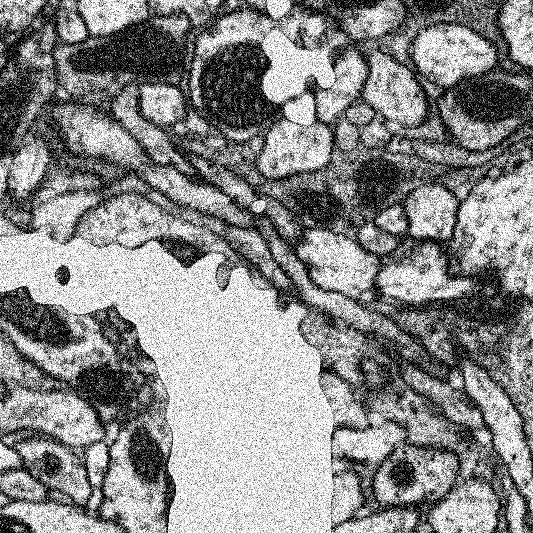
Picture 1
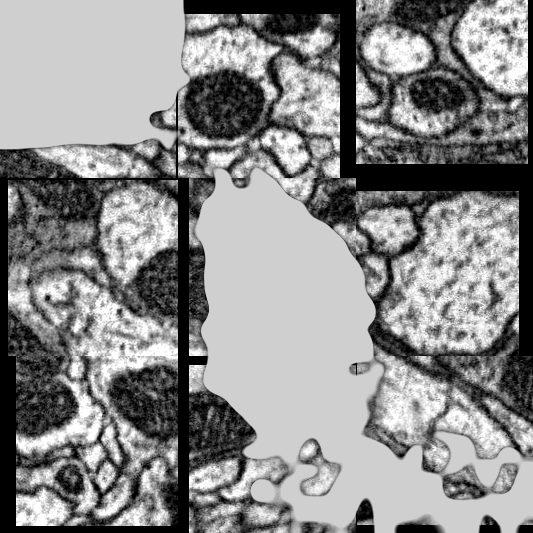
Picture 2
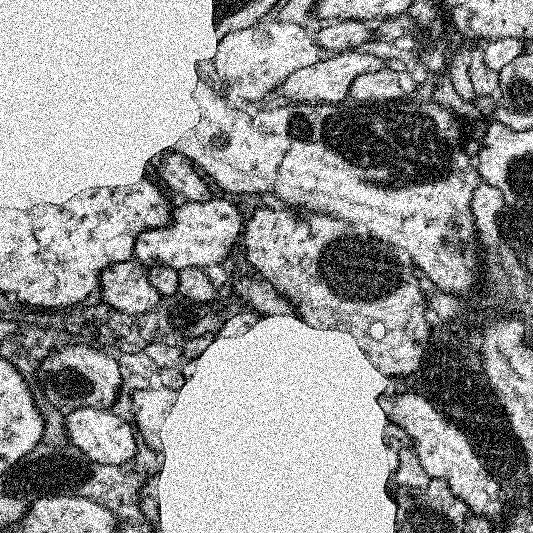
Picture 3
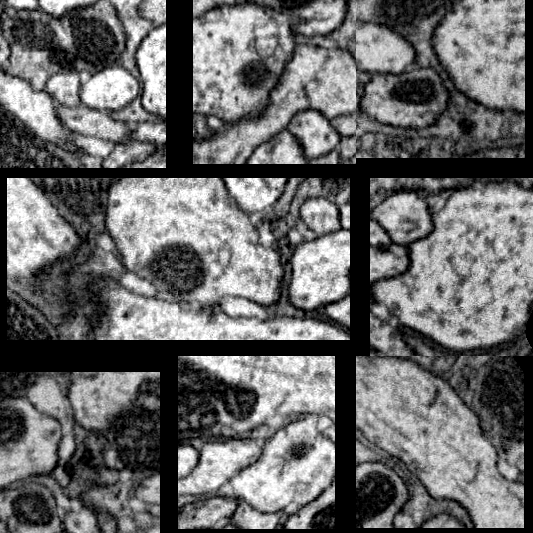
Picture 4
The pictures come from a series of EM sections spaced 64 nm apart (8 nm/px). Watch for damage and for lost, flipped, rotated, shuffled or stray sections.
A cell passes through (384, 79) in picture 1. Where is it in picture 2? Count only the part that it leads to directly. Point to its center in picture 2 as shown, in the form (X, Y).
(314, 102)

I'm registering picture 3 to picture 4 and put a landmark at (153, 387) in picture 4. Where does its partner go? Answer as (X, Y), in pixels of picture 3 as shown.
(381, 185)

